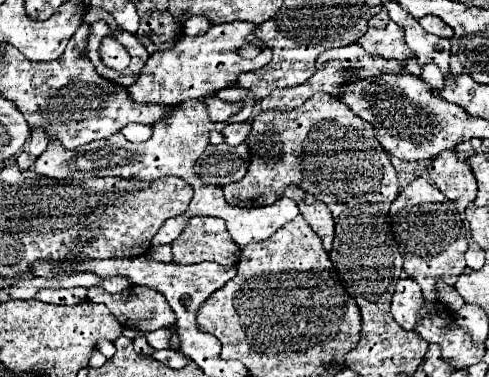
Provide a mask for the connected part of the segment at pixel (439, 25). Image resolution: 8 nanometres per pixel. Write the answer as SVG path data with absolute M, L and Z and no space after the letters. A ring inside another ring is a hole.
M425 16L419 20L421 26L429 32L429 34L435 34L435 36L441 36L441 38L451 38L453 36L453 28L447 26L441 18L437 16Z

